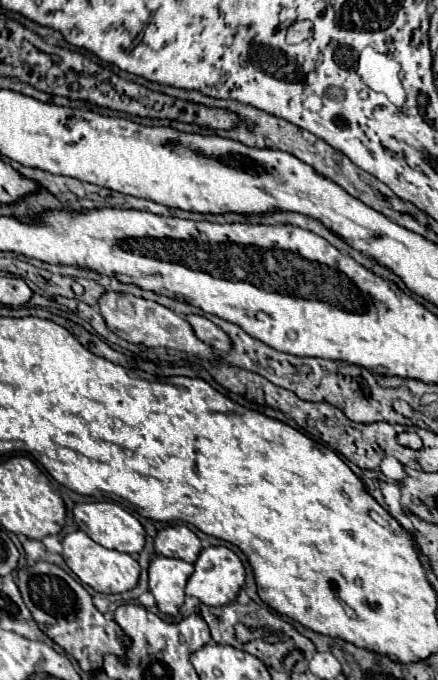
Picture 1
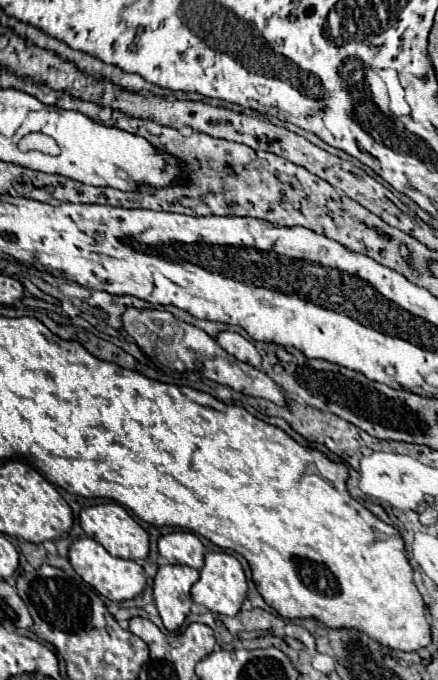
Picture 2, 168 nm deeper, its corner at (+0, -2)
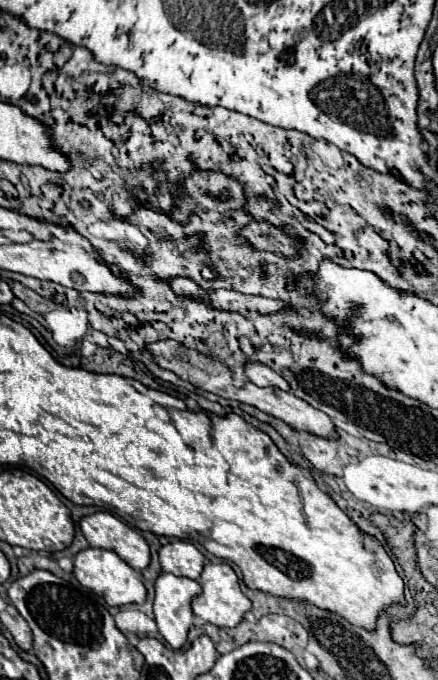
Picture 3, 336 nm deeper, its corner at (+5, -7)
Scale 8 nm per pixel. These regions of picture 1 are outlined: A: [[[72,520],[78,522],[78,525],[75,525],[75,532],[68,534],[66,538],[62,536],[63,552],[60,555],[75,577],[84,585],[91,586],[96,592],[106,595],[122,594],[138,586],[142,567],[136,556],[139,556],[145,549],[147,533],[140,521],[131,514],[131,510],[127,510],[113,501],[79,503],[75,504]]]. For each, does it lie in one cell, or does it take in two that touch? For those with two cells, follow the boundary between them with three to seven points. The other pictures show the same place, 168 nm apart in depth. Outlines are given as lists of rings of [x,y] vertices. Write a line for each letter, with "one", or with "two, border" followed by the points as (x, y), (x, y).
A: two, border (76, 528), (78, 527), (97, 543), (105, 547), (124, 551), (135, 556)

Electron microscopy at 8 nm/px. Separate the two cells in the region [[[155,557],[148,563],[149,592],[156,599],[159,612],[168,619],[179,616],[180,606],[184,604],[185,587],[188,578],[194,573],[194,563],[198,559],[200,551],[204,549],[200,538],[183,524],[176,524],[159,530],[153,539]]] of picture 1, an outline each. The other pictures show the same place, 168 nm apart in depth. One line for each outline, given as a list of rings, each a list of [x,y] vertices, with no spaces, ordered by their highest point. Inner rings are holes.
[[[185,523],[159,530],[153,545],[155,555],[184,560],[192,565],[204,549],[200,538]]]
[[[155,555],[147,570],[149,592],[156,599],[159,612],[168,619],[178,618],[180,606],[185,602],[186,583],[194,573],[194,566],[184,560]]]

